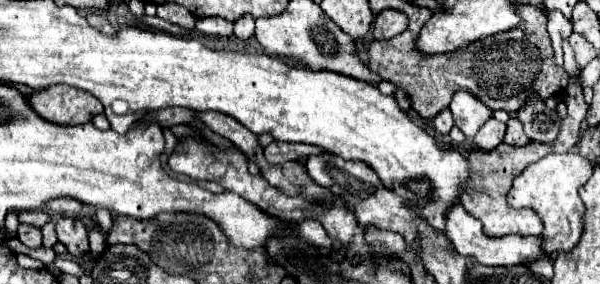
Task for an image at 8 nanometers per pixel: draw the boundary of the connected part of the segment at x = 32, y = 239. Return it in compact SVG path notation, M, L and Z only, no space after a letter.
M30 224L18 226L18 240L28 248L42 248L42 234L40 228L34 228Z

